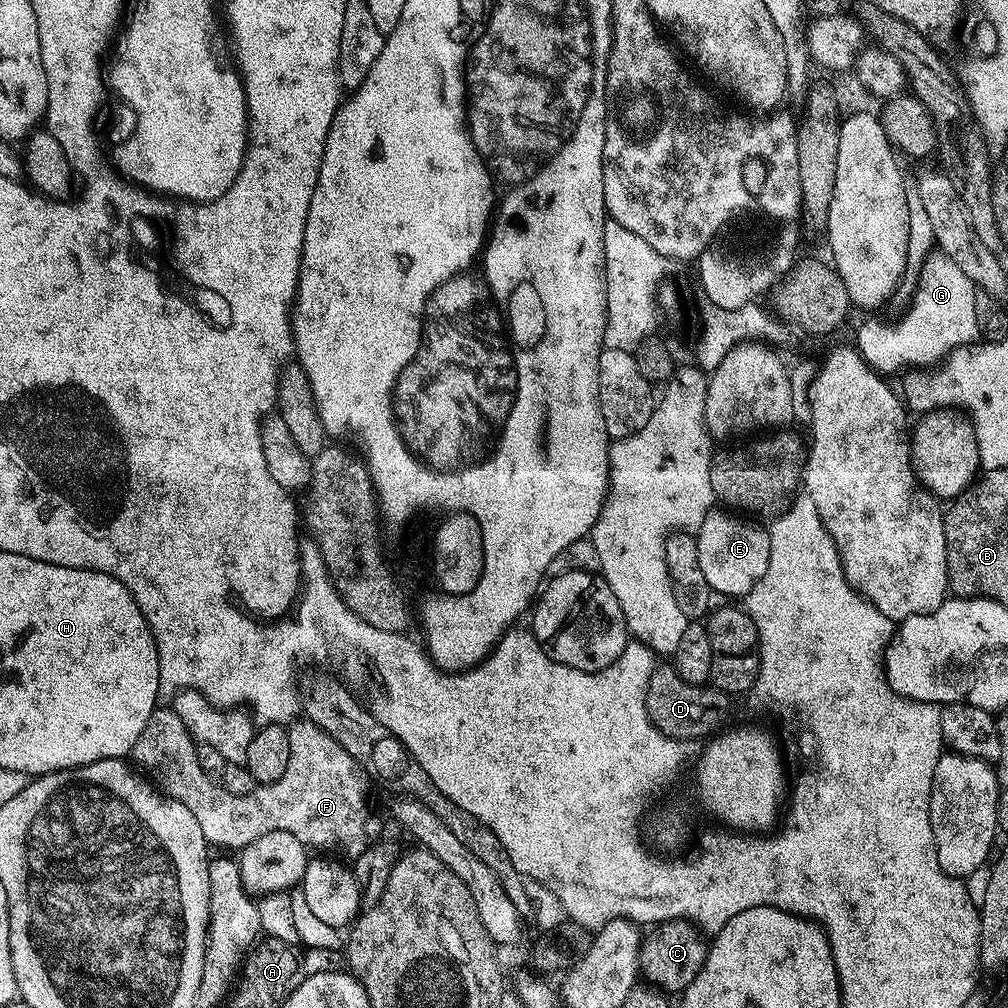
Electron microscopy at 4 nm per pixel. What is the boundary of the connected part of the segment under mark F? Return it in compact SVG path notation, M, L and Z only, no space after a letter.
M158 706L154 709L150 714L150 722L146 722L142 734L138 734L138 742L132 748L130 756L131 759L136 759L135 767L147 773L159 791L171 800L182 802L182 806L186 806L186 810L194 814L194 819L198 821L198 826L202 826L202 834L209 845L221 844L224 848L242 850L250 842L254 842L254 838L262 838L262 834L285 832L294 834L294 838L298 838L298 842L302 842L309 849L329 848L327 851L332 854L345 852L349 858L359 856L366 847L363 823L370 815L370 809L364 801L364 790L360 786L361 773L354 767L352 755L334 738L330 738L330 734L321 730L313 720L297 719L288 728L288 733L290 734L290 762L286 762L286 774L282 774L278 782L259 785L245 796L230 794L223 784L213 777L212 781L204 773L203 766L196 761L196 751L198 751L196 741L186 730L182 718L178 718L178 714L170 706Z

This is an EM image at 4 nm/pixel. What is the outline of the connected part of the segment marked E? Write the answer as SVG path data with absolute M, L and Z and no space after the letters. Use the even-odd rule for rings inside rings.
M720 508L717 509L712 512L707 511L702 516L705 517L698 530L696 529L698 562L713 593L742 598L761 580L769 566L770 538L768 528L765 525L760 525L763 523L759 521L737 516Z

